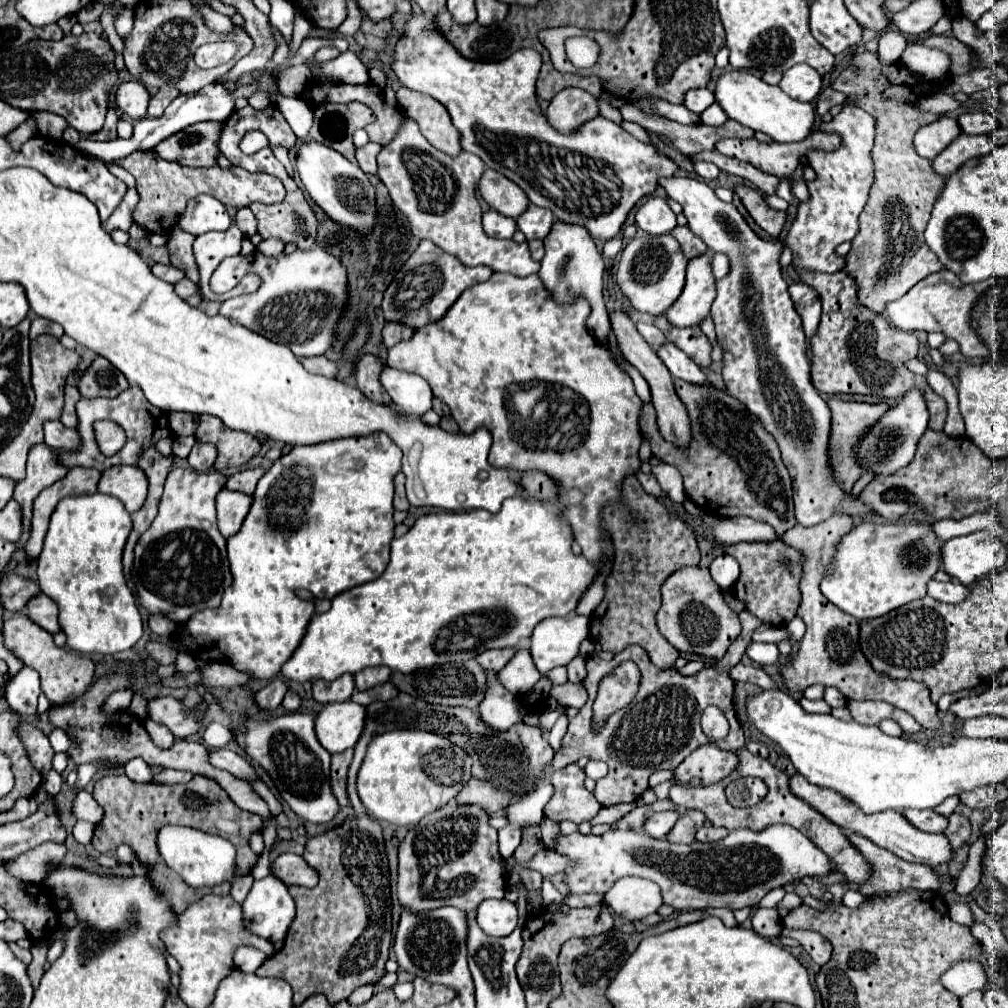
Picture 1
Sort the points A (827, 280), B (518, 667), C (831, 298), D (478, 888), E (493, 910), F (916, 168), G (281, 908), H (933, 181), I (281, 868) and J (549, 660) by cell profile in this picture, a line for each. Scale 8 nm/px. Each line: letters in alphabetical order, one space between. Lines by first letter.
A C
B
D
E
F H
G
I
J

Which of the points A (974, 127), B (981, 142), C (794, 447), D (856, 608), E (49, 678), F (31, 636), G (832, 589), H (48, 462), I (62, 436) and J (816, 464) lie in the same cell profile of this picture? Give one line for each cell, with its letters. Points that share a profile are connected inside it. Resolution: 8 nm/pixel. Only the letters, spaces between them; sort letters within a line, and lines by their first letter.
A
B
C J
D G
E F
H
I

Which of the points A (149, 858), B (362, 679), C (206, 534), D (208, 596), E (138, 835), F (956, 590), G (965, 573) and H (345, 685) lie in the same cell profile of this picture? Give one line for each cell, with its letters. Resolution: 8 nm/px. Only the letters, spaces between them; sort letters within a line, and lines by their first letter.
A E
B
C D
F
G
H

